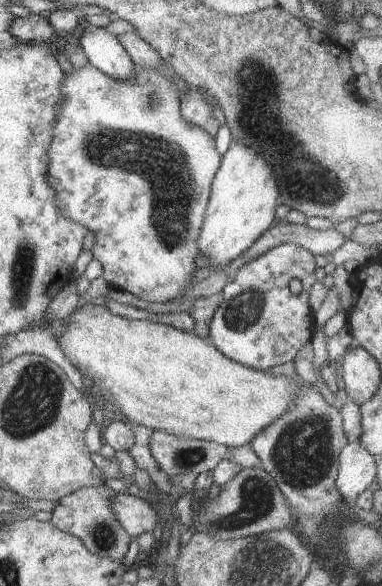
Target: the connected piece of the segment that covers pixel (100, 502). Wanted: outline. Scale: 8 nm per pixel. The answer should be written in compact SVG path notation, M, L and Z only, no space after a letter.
M105 484L81 487L55 505L55 509L51 511L50 523L56 529L81 539L85 548L93 555L122 561L130 549L132 536L121 527L121 523L113 515L113 509L109 507L109 501L113 501L115 494L115 491Z

